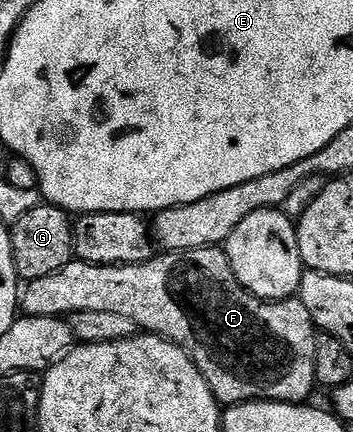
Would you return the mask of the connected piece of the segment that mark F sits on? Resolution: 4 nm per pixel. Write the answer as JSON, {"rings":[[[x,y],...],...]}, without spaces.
{"rings":[[[214,247],[211,249],[188,249],[182,253],[162,252],[154,255],[150,261],[144,261],[138,265],[92,265],[79,260],[70,261],[67,267],[60,269],[55,275],[43,275],[43,279],[35,279],[24,286],[19,297],[19,309],[26,317],[60,317],[83,311],[112,311],[118,315],[127,315],[131,323],[137,325],[138,330],[149,335],[156,335],[170,341],[172,345],[177,345],[184,353],[199,367],[203,379],[211,387],[211,391],[217,396],[218,402],[222,406],[246,405],[249,401],[282,401],[288,405],[299,405],[310,400],[313,389],[317,385],[315,375],[315,339],[319,332],[313,324],[311,315],[307,312],[307,307],[303,307],[300,299],[290,299],[287,301],[264,301],[255,295],[248,293],[235,279],[235,271],[231,271],[231,263],[227,259],[224,248]]]}

